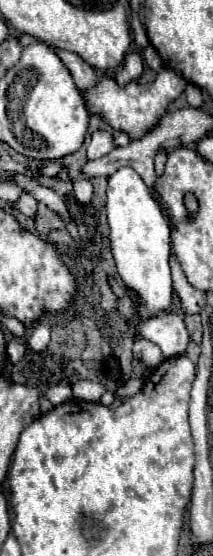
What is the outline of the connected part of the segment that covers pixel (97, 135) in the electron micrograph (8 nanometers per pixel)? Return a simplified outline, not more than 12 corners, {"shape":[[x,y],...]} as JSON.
{"shape":[[96,130],[88,144],[88,158],[96,160],[114,150],[114,136]]}

